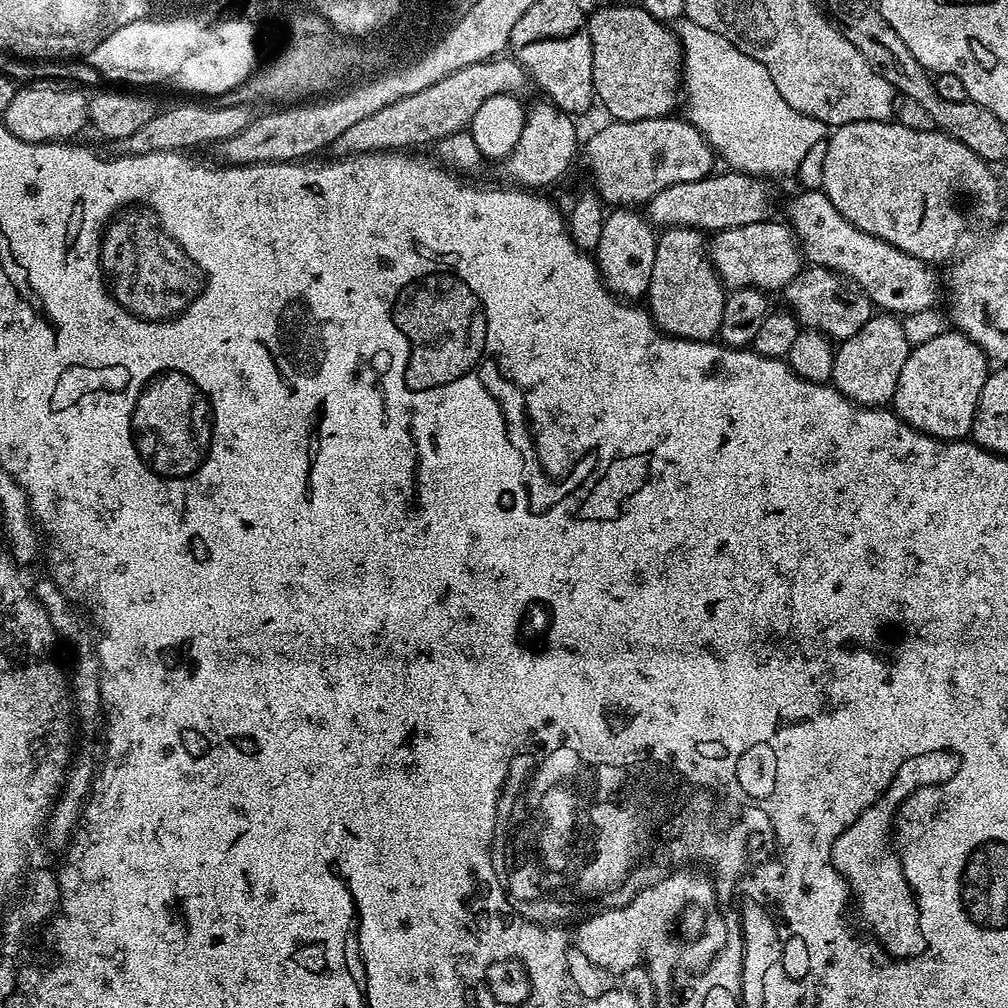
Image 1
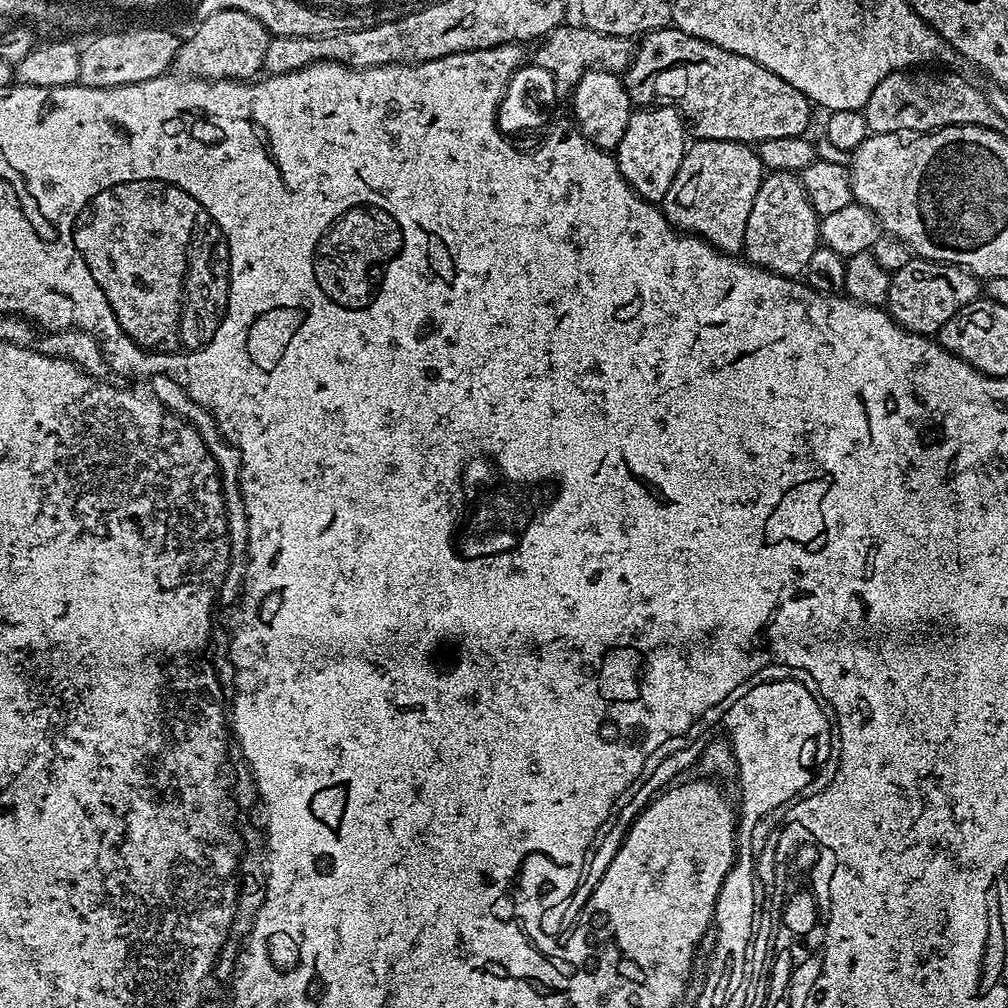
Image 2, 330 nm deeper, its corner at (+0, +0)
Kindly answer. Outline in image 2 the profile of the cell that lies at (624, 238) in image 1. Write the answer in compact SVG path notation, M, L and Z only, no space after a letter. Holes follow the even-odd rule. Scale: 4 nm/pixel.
M640 106L633 111L630 122L626 122L626 134L614 149L616 165L626 178L633 192L649 202L663 201L678 166L682 166L686 147L686 125L684 117L672 106Z

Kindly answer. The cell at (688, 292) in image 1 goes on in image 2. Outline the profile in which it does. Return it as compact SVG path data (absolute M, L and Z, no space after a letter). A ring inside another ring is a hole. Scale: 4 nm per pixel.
M696 140L684 149L682 166L670 182L662 201L664 217L684 234L700 236L725 254L736 254L744 247L750 206L765 175L757 151L738 140Z

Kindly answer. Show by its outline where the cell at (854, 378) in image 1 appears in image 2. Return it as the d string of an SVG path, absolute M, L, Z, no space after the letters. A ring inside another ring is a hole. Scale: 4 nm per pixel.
M910 258L906 266L891 273L891 278L886 311L907 332L917 332L920 336L935 337L940 328L946 326L954 314L958 314L958 310L972 303L982 292L981 281L971 276L967 268L943 264L937 260Z

